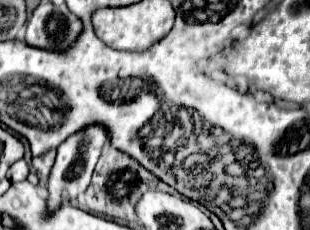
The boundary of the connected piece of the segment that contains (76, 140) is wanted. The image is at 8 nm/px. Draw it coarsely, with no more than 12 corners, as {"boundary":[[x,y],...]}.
{"boundary":[[91,126],[59,146],[47,212],[85,192],[107,142]]}

